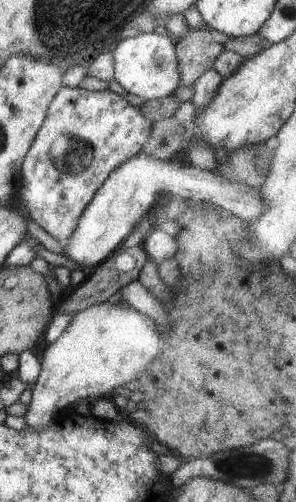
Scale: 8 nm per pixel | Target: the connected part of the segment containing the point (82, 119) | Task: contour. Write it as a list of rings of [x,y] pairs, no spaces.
[[[81,86],[62,87],[51,100],[45,121],[35,134],[35,140],[23,158],[16,182],[16,198],[25,206],[33,222],[65,245],[79,222],[77,218],[81,218],[81,212],[93,200],[101,184],[104,184],[113,170],[123,162],[141,153],[141,148],[149,140],[149,130],[152,124],[144,114],[141,114],[139,107],[131,106],[123,96],[118,96],[109,90],[92,92]]]

